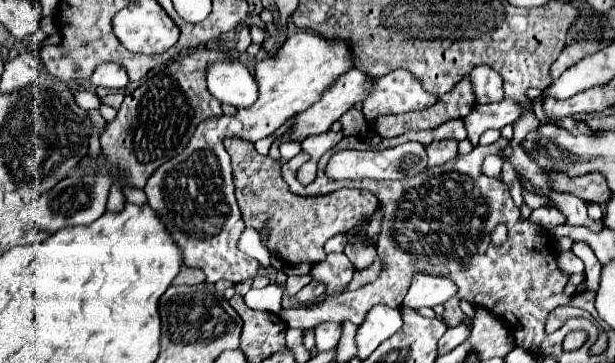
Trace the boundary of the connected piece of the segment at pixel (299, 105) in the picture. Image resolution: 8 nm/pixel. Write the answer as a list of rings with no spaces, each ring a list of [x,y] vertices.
[[[312,31],[294,33],[286,39],[274,59],[268,57],[256,63],[256,103],[236,109],[234,115],[220,115],[202,121],[186,149],[158,167],[148,179],[144,187],[148,205],[156,211],[166,225],[166,231],[170,231],[174,243],[178,243],[182,249],[184,263],[206,273],[206,283],[216,283],[220,279],[240,283],[256,277],[260,271],[258,261],[244,255],[236,247],[236,241],[244,231],[244,223],[234,199],[232,167],[224,149],[224,139],[242,137],[254,143],[272,135],[292,115],[306,111],[306,107],[318,101],[322,91],[328,89],[348,69],[352,69],[352,55],[346,43],[324,39]]]

